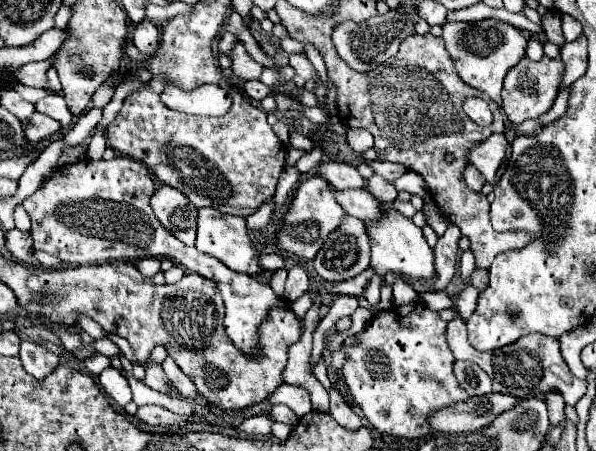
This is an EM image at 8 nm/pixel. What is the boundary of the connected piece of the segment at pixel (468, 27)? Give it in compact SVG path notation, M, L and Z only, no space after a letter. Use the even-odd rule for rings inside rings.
M487 18L479 22L445 22L443 24L443 40L447 46L447 52L451 54L457 74L463 78L465 84L483 90L491 96L493 102L501 106L501 86L507 70L519 64L519 60L525 56L527 48L527 36L501 20Z

